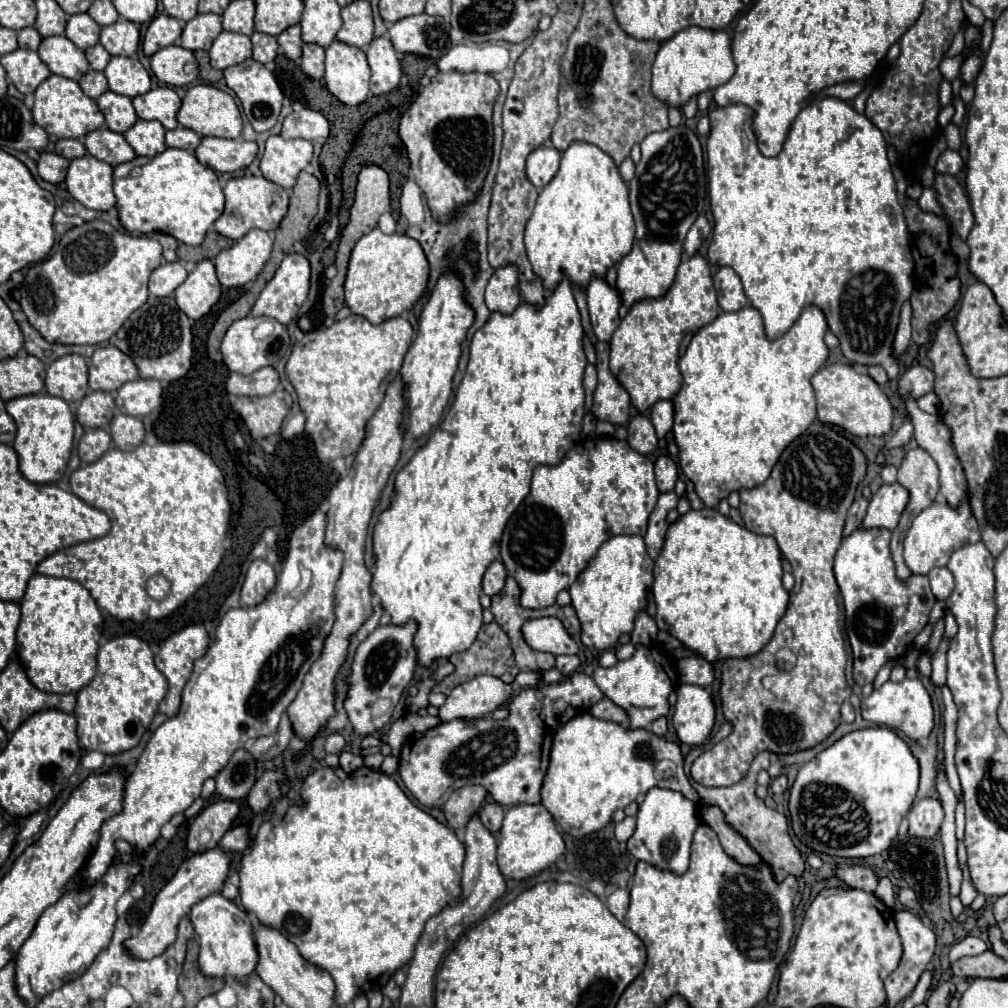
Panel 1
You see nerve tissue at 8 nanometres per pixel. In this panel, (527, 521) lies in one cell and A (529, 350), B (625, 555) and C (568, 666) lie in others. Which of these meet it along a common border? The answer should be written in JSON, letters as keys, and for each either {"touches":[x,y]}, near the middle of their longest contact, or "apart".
{"A":{"touches":[530,489]},"B":{"touches":[597,552]},"C":"apart"}

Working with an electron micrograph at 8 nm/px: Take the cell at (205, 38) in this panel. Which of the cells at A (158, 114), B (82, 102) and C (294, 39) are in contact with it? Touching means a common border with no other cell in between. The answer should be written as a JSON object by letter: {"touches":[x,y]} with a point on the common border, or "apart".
{"A":"apart","B":"apart","C":"apart"}

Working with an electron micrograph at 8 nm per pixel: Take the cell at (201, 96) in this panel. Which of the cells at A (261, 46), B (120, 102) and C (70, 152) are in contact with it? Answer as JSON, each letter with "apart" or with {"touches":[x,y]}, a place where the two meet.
{"A":"apart","B":"apart","C":"apart"}

